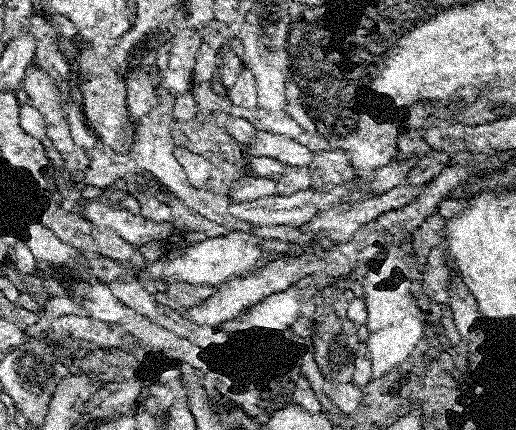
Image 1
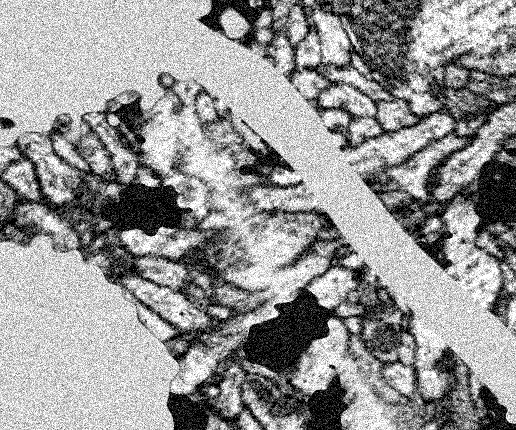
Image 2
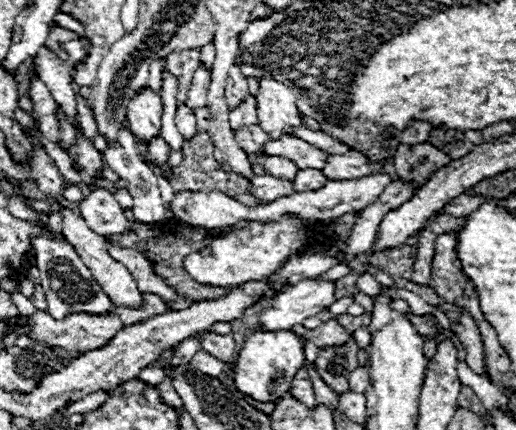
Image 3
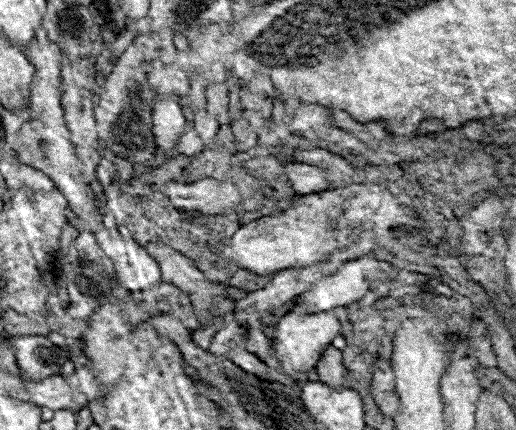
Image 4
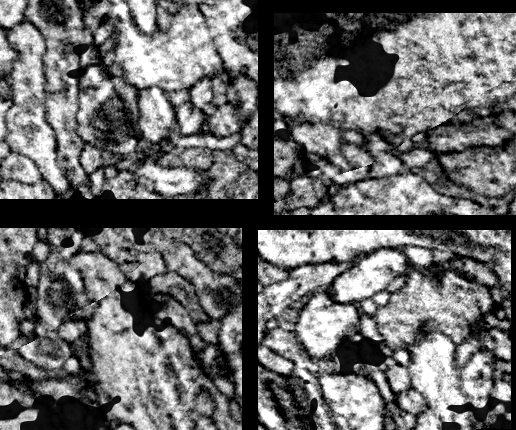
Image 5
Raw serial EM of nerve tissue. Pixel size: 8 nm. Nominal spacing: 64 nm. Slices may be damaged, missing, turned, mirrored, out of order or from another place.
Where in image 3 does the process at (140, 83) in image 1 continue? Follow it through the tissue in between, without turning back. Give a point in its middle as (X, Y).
(144, 114)

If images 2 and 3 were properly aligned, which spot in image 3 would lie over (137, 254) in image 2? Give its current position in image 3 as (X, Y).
(97, 230)

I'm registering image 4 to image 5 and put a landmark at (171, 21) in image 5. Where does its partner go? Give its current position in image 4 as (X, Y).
(188, 37)

